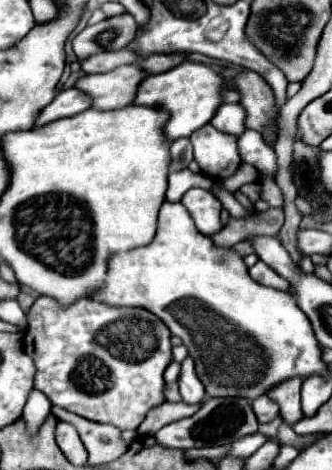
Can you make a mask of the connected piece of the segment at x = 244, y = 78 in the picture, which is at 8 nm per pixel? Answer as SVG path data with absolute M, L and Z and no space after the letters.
M243 71L235 79L235 87L241 93L241 105L247 111L245 127L259 131L265 143L275 147L275 137L279 135L279 109L275 109L275 97L267 81L255 71Z

